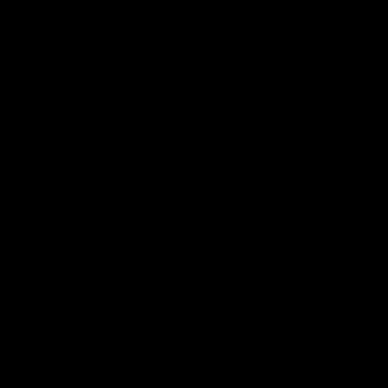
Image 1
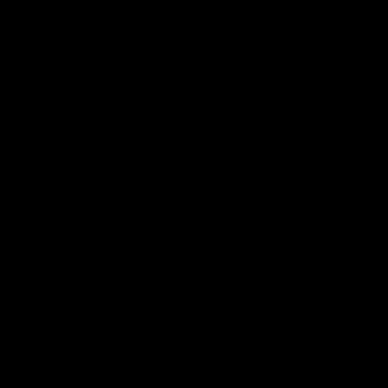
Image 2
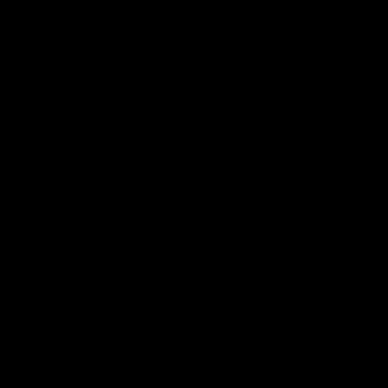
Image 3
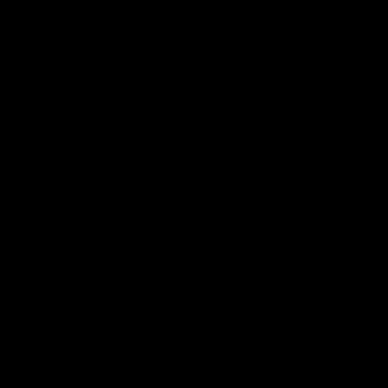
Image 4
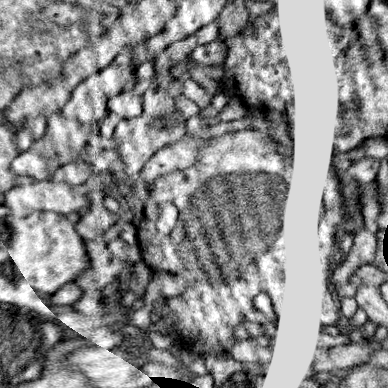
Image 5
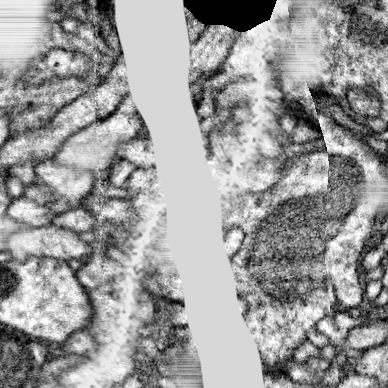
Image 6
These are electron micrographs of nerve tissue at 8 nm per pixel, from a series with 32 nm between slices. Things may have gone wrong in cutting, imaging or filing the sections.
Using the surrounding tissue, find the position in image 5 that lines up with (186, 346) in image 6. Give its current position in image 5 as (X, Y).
(182, 316)

